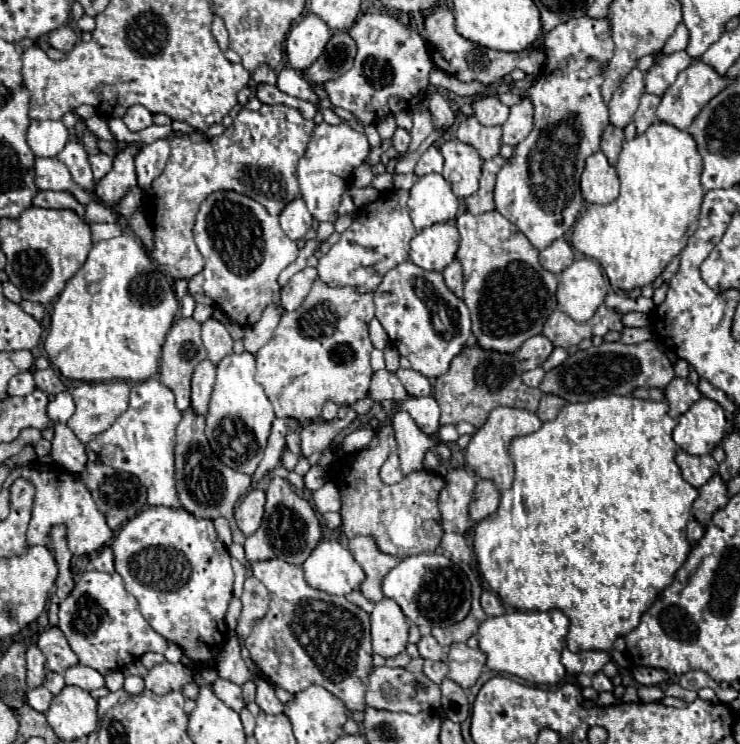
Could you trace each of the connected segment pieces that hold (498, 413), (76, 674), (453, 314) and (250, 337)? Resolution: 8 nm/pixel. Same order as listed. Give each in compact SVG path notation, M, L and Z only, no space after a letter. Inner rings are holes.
M495 407L493 411L489 411L489 417L487 417L485 425L477 429L477 433L471 437L471 441L469 441L467 449L465 449L467 465L475 471L475 475L479 475L483 479L491 479L497 485L499 491L509 489L513 479L515 479L515 465L511 463L509 443L511 443L513 437L535 433L541 425L543 425L541 419L535 413L527 411L527 409Z
M77 663L77 665L73 665L73 667L69 667L65 671L65 683L67 685L77 685L77 687L81 687L85 691L93 691L93 689L103 687L105 679L103 679L103 675L99 671Z
M413 261L393 267L375 289L375 317L389 335L397 351L409 359L411 369L429 379L443 375L451 359L471 337L471 313L467 305L445 285L443 275L425 271Z
M277 301L277 303L271 303L271 305L263 311L261 319L259 319L255 325L251 325L251 327L245 329L245 337L243 337L243 341L245 341L245 351L257 353L257 351L271 339L271 335L273 335L277 323L279 323L283 311L285 311L285 309L281 307L279 301Z

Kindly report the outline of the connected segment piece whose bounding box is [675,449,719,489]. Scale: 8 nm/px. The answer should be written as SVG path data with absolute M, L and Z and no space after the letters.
M677 451L677 465L683 471L683 479L693 485L695 489L699 489L701 485L707 483L709 477L715 475L715 471L719 469L717 461L711 455L687 455L685 451Z

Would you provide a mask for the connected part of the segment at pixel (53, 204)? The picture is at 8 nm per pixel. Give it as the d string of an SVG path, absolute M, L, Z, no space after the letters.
M37 191L33 197L35 207L49 207L49 209L73 209L77 215L85 213L85 205L81 205L73 195L61 191Z

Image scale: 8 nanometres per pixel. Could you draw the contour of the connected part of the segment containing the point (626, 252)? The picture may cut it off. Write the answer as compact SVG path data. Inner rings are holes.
M655 121L645 133L623 143L623 151L619 153L617 161L621 195L609 205L587 205L585 213L575 223L571 237L573 247L601 263L615 291L631 291L635 287L651 285L663 273L667 263L683 251L685 233L699 215L699 207L705 195L699 179L701 169L703 163L693 137L687 131L681 131L669 123Z

